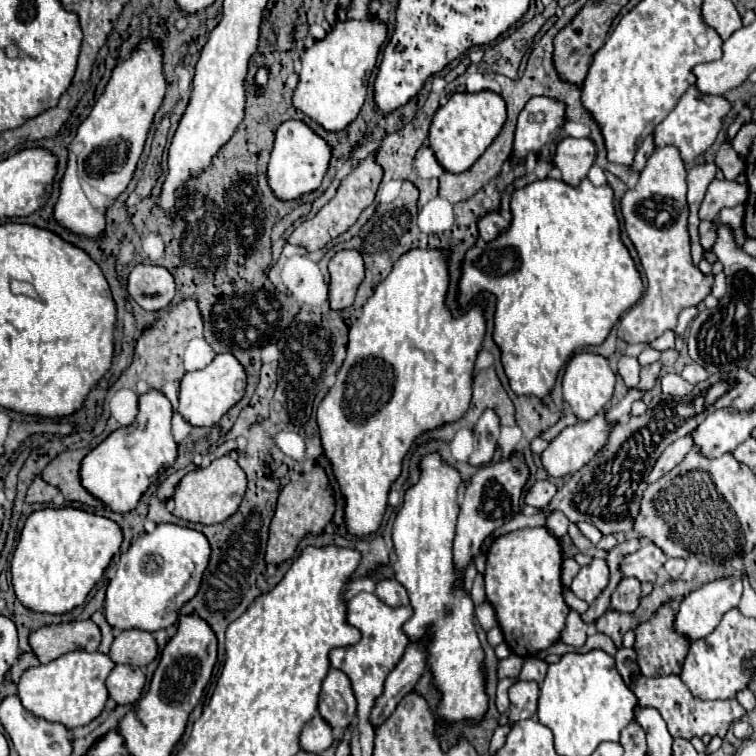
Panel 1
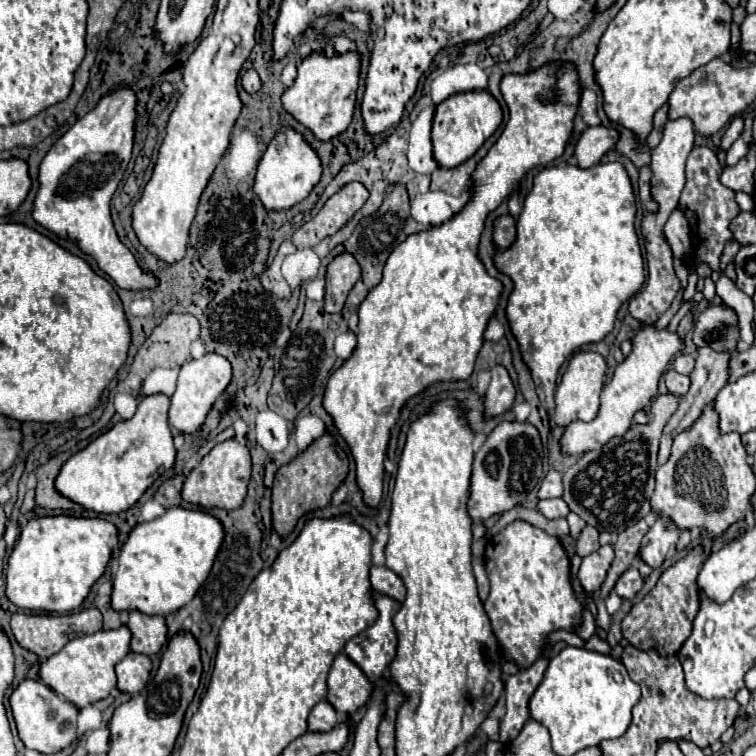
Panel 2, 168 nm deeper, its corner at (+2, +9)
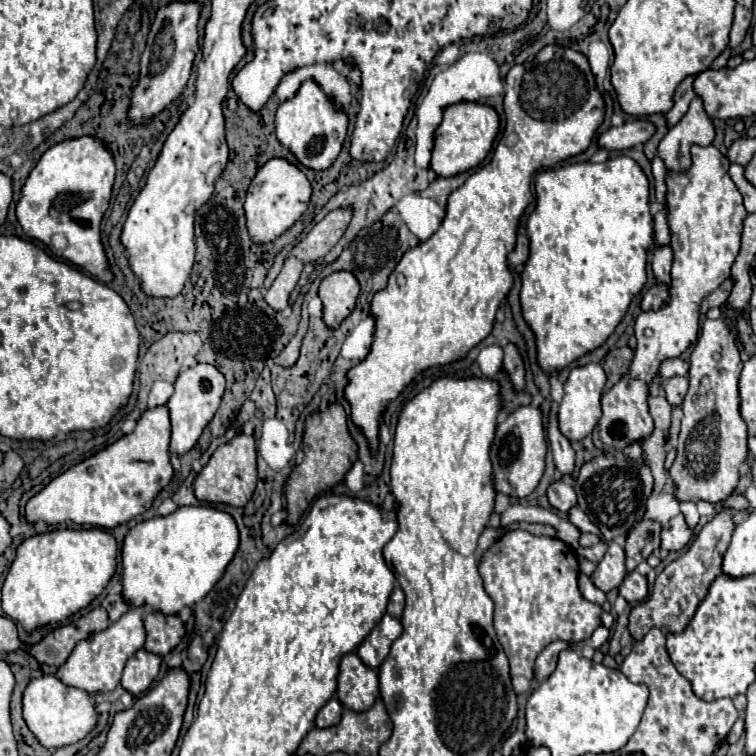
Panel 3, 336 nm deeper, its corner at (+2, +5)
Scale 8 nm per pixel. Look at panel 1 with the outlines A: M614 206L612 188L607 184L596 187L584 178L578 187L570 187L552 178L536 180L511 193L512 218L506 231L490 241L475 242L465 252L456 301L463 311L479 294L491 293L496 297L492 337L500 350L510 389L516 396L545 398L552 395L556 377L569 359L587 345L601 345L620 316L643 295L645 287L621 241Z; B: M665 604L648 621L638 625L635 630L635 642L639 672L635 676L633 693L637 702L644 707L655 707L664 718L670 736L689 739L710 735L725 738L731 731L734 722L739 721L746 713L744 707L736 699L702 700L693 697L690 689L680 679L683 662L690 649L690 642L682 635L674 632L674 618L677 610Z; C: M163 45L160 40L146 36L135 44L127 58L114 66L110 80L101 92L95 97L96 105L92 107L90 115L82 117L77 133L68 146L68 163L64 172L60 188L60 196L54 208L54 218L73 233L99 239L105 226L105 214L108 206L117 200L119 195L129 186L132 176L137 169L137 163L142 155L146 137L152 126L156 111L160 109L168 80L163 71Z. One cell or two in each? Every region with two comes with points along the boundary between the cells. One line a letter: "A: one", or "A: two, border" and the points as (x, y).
A: one
B: two, border (638, 672), (649, 677), (665, 674), (678, 675)
C: one

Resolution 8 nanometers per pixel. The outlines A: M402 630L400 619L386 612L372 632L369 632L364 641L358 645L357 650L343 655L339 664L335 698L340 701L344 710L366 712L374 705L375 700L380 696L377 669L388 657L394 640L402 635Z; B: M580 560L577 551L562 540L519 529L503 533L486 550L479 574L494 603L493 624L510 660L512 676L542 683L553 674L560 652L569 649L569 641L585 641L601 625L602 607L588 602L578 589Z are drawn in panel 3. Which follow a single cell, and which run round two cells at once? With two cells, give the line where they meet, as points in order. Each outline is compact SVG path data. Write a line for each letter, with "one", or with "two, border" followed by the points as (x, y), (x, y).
A: two, border (355, 652), (365, 665), (376, 671)
B: two, border (568, 641), (561, 639), (552, 641), (535, 658), (532, 667), (533, 677)

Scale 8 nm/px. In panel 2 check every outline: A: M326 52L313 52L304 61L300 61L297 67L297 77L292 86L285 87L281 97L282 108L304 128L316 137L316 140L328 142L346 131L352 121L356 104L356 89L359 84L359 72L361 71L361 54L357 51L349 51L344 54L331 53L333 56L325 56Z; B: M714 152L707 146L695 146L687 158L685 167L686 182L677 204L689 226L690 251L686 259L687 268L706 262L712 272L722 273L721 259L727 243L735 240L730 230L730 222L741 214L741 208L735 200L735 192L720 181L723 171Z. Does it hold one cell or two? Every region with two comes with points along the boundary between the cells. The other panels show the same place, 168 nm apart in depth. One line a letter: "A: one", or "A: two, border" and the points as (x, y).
A: one
B: one

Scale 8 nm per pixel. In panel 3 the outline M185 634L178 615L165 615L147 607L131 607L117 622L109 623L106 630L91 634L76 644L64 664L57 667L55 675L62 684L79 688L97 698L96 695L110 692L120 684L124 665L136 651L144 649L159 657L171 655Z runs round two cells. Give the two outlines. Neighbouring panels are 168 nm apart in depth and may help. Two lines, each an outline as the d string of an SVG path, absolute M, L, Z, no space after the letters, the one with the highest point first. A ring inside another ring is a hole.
M131 607L117 622L109 623L106 630L91 634L76 644L62 666L57 667L56 678L66 684L84 690L93 698L110 692L120 684L124 665L134 653L143 649L146 641L143 618L148 613L147 607Z
M148 610L143 626L146 631L143 649L159 657L171 655L186 634L178 615L165 615L162 612Z

